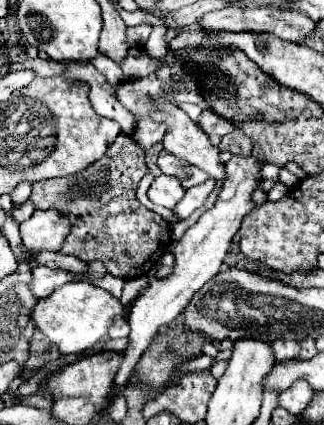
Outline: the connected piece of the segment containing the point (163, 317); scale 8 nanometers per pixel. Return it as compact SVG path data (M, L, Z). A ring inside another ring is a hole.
M233 156L227 164L227 178L219 190L219 196L217 196L217 202L211 210L207 210L195 226L191 226L183 238L179 242L175 242L173 246L173 256L175 256L175 268L173 272L163 278L163 280L151 280L149 282L149 288L137 296L129 308L129 328L131 328L131 334L129 334L129 344L127 348L123 350L123 364L121 368L117 370L115 374L115 380L113 380L113 398L125 388L125 384L129 382L131 374L133 374L133 368L135 364L139 362L139 358L143 356L143 352L147 350L147 346L151 344L153 336L157 334L157 330L165 324L171 324L175 322L175 318L185 310L185 306L189 304L189 300L193 298L193 294L205 284L209 282L217 272L219 272L219 266L223 264L223 258L229 250L229 244L233 240L233 236L237 234L237 230L241 228L241 220L243 216L253 210L253 202L251 202L251 192L257 188L257 178L261 176L259 174L259 168L261 164L253 158L253 156Z

